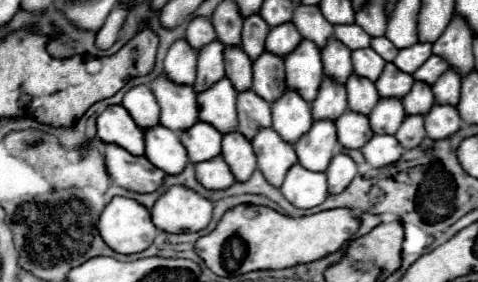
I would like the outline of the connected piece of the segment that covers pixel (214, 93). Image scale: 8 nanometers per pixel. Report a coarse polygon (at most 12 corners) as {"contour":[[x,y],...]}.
{"contour":[[223,77],[197,95],[199,119],[237,131],[237,91]]}

